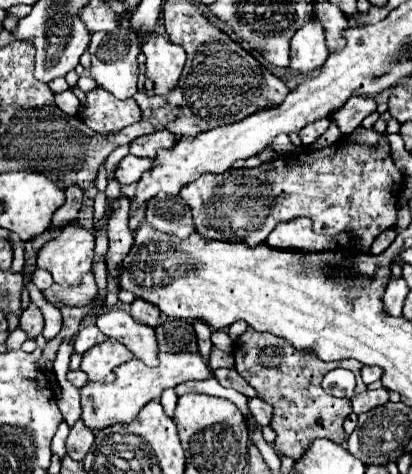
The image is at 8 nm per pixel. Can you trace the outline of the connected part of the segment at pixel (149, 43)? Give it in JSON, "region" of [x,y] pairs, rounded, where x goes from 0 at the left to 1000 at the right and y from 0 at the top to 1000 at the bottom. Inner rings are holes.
{"region":[[[388,72],[345,76],[345,110],[354,118],[354,165],[374,173],[379,198],[408,198],[447,143],[451,110],[442,97],[422,97]]]}

